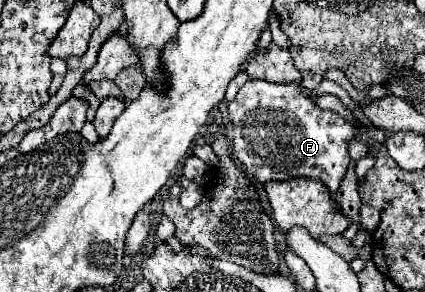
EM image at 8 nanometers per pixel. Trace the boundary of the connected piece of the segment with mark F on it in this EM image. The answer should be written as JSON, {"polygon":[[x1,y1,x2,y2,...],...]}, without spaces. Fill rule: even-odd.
{"polygon":[[248,81,228,105,228,117,232,121,232,157,242,165,242,171,262,183,266,181,290,181,296,177,312,177,326,185,330,193,340,189,340,183,350,165,348,143,354,137,356,123,340,117,332,111,322,111,316,103,302,93,300,83,270,83]]}

